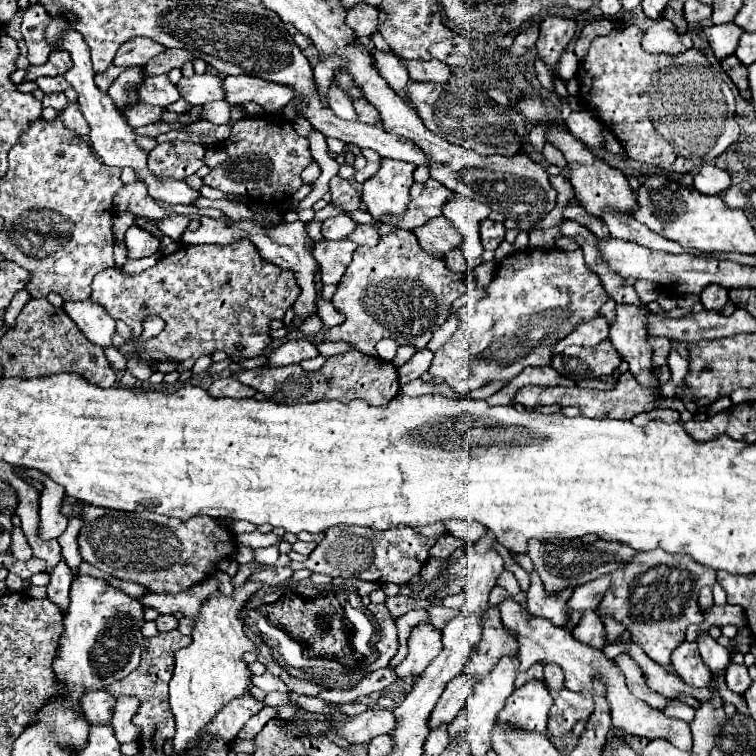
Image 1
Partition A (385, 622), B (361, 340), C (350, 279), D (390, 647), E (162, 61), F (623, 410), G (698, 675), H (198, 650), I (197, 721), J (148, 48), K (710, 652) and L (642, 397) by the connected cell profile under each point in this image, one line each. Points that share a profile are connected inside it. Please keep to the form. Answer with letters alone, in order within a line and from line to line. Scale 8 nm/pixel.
A D
B C
E
F L
G
H I
J
K

